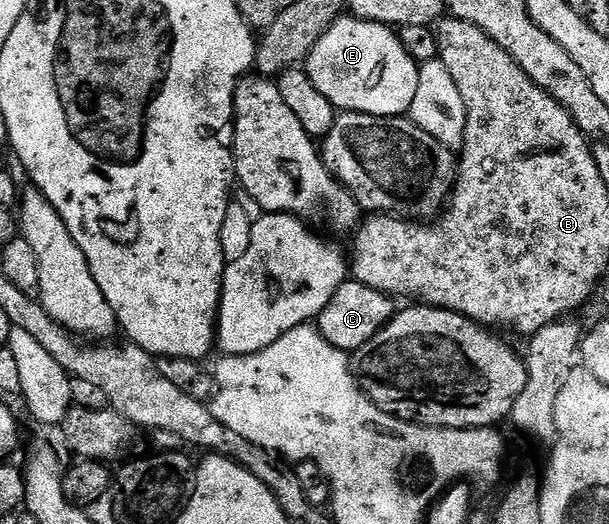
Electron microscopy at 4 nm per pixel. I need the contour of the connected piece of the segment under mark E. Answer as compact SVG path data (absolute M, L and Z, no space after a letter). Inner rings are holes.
M355 17L337 19L314 45L306 60L307 67L308 79L316 86L315 94L328 99L333 107L344 113L400 115L404 111L405 114L411 112L414 93L418 93L419 66L410 53L406 53L399 34L384 23L369 23Z

